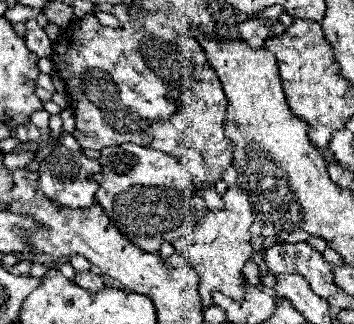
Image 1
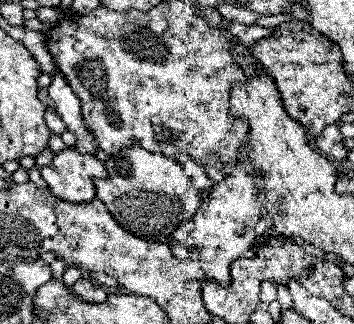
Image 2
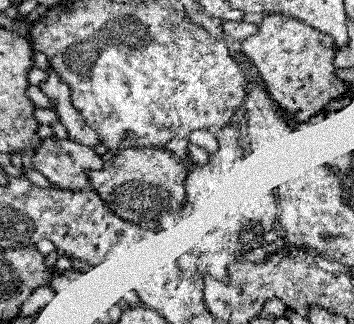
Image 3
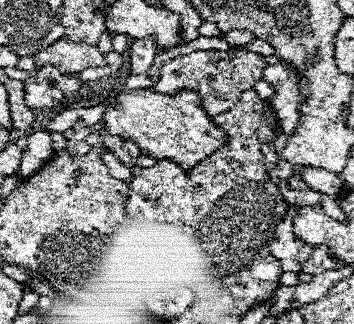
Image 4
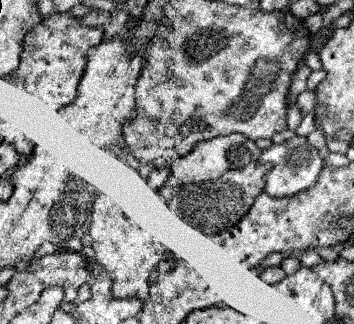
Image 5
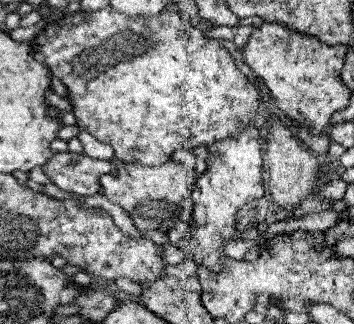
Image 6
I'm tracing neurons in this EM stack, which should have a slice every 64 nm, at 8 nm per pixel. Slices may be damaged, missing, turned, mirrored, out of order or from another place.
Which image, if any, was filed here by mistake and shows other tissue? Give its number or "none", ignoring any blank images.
4

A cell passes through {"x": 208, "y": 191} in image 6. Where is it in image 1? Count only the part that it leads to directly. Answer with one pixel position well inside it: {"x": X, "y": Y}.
{"x": 221, "y": 244}

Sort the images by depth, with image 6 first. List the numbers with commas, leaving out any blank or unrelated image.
6, 3, 2, 5, 1

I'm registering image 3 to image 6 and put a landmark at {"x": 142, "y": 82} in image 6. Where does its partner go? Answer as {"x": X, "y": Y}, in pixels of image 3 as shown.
{"x": 134, "y": 73}

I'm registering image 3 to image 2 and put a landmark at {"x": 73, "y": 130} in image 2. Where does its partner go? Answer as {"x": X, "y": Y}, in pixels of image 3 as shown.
{"x": 61, "y": 117}

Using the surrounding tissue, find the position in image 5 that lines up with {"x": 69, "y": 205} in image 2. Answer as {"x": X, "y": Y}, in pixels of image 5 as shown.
{"x": 291, "y": 196}

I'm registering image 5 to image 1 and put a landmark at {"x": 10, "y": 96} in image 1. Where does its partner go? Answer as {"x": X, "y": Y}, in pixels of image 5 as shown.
{"x": 351, "y": 86}

